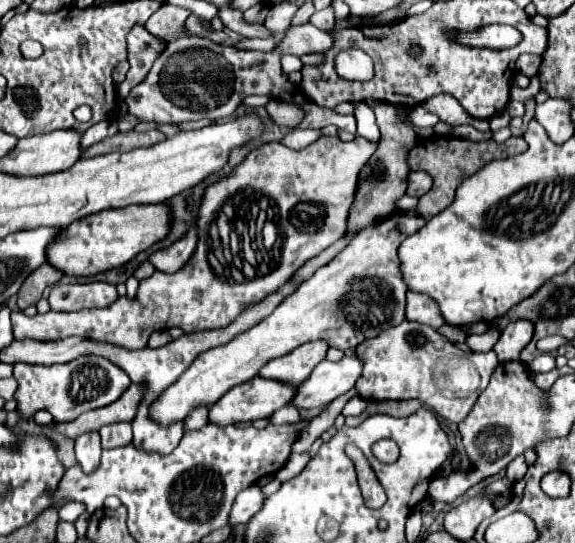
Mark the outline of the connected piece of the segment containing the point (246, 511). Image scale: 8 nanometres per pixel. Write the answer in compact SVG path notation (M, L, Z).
M250 485L248 489L244 489L244 493L240 493L232 505L232 511L228 517L228 527L246 525L260 511L262 503L264 503L264 495L258 485Z

